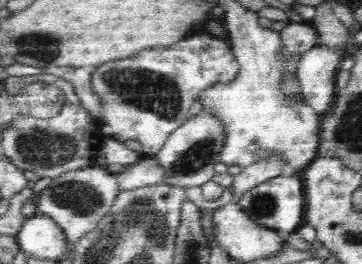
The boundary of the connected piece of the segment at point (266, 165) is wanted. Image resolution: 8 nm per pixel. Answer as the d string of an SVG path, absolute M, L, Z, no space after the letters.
M269 156L268 158L255 160L251 165L242 169L239 174L234 175L231 187L233 187L235 201L238 204L239 199L241 199L247 191L254 189L257 185L261 185L284 172L285 167L281 156Z

